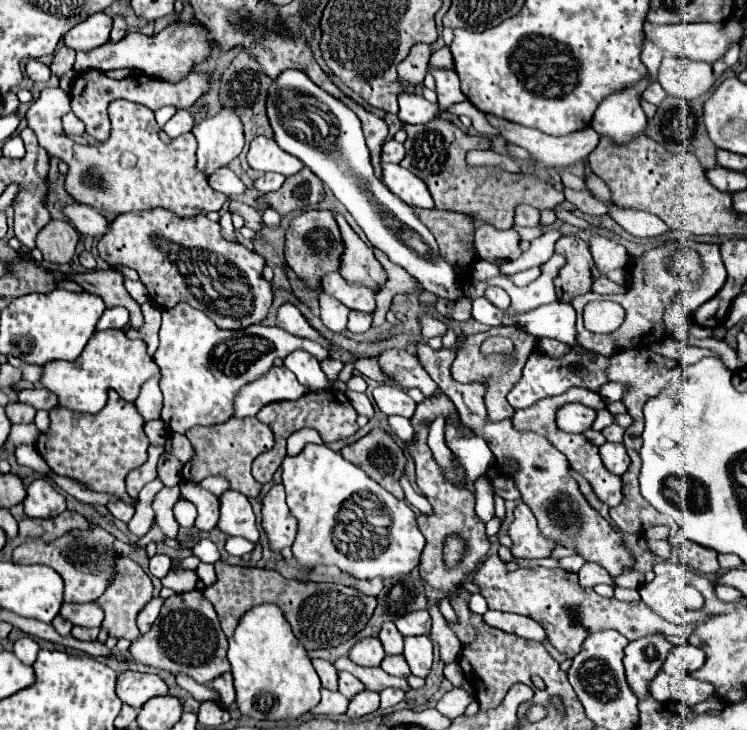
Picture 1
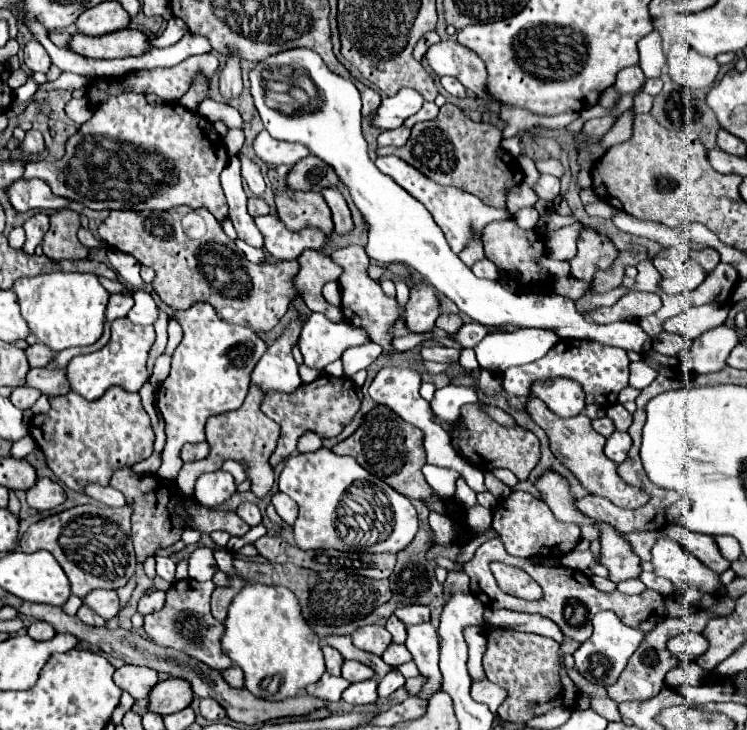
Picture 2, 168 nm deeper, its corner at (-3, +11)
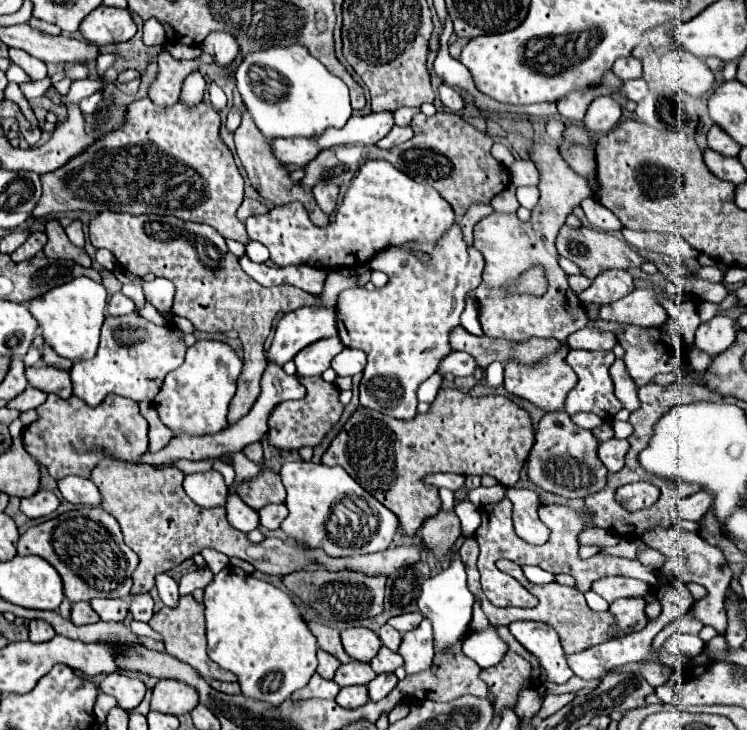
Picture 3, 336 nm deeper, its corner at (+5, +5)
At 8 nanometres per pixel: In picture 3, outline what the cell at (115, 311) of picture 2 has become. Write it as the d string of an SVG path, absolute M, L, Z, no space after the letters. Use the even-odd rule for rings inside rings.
M121 292L113 294L113 296L109 298L109 302L107 302L107 312L109 312L111 316L131 314L133 310L135 310L133 300L131 300L131 298L127 298L127 296L125 296L125 294L121 294Z

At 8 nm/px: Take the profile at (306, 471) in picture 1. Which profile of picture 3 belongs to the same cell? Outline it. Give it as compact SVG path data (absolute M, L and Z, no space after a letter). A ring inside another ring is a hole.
M299 460L299 462L283 464L279 474L281 474L283 486L287 490L285 506L289 508L289 516L281 522L281 530L289 538L299 540L299 542L307 544L309 548L323 548L331 557L353 556L353 554L349 554L349 548L357 548L359 554L371 554L371 552L381 552L381 550L389 548L393 536L399 530L397 518L383 504L379 504L375 498L371 498L371 494L367 494L341 466L329 468L323 464Z

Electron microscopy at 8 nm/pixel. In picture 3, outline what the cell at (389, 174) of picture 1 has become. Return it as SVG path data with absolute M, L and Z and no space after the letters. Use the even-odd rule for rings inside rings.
M367 160L359 168L357 176L351 180L341 204L337 206L331 222L325 228L319 228L309 220L309 214L305 206L301 206L301 202L289 202L285 206L275 206L267 214L251 216L245 224L247 224L249 238L267 246L273 264L281 268L291 266L291 264L307 264L307 266L315 266L321 270L337 270L337 268L365 266L371 262L375 252L381 252L389 246L405 244L411 240L435 242L441 238L445 230L449 230L453 222L455 222L455 214L451 206L441 198L441 194L435 188L411 180L387 160Z

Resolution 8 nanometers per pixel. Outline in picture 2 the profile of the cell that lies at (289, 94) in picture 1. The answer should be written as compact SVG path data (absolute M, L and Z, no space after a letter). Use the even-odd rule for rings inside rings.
M295 48L295 50L285 50L279 52L275 56L269 56L267 60L259 62L251 74L251 92L255 98L255 106L259 110L259 116L265 124L265 130L277 138L277 140L285 140L285 142L299 142L305 144L309 148L309 152L317 158L321 158L325 164L329 164L339 180L349 188L351 198L355 202L355 206L359 208L359 212L363 214L367 226L369 226L369 244L367 244L367 254L369 258L373 258L379 264L389 264L389 262L399 262L405 264L407 268L413 268L417 274L421 274L431 286L435 286L435 290L439 290L441 294L445 294L447 298L451 298L461 312L465 312L471 320L485 324L485 326L499 326L499 324L517 324L519 328L543 328L543 330L553 330L559 338L577 338L577 340L593 340L599 344L609 344L609 346L617 346L623 350L633 350L639 354L645 354L651 350L651 338L643 332L643 328L637 322L611 322L611 324L595 324L591 320L587 320L577 308L575 302L567 296L559 296L559 294L533 294L533 292L521 292L521 294L513 294L509 290L505 290L499 282L495 280L483 280L477 278L471 268L467 268L459 256L449 248L445 234L441 232L441 228L437 228L433 216L429 214L429 210L415 200L409 192L405 192L397 182L393 182L389 176L385 176L375 162L369 158L369 144L361 132L361 96L359 90L355 88L355 84L347 78L341 78L333 72L329 72L329 68L325 66L325 62L321 60L319 54L307 50L307 48ZM301 84L315 84L315 94L309 94L305 90L301 90Z

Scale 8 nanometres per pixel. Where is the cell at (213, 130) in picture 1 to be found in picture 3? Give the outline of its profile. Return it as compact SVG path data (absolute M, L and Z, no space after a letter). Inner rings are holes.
M213 32L201 42L201 50L211 54L215 58L217 66L225 68L227 64L231 64L235 60L235 56L239 52L239 46L237 46L237 38L233 34Z

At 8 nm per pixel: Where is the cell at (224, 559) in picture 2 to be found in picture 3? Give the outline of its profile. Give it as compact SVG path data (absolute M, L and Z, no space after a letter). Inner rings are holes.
M227 566L205 588L207 654L239 678L243 696L279 706L295 690L307 686L317 670L317 640L301 618L291 596L241 568Z

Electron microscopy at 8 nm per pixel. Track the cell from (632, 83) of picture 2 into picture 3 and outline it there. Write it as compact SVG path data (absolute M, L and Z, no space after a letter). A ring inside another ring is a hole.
M617 58L617 62L613 64L613 72L621 78L621 80L629 80L629 78L641 78L641 60L639 58Z

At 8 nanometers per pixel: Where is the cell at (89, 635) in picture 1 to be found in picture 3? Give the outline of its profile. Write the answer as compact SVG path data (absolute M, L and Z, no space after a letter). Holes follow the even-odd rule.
M75 602L71 608L71 622L75 626L85 626L85 624L93 624L99 622L97 612L89 606L89 602Z

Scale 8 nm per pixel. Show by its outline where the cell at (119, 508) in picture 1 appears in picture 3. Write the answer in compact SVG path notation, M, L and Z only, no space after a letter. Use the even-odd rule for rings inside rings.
M65 476L57 482L57 488L59 488L61 496L71 504L83 504L83 506L99 506L101 504L97 486L89 478Z

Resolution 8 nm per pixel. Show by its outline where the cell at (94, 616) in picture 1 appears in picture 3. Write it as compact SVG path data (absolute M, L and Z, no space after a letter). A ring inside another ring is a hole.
M95 598L91 602L91 606L101 616L101 620L123 622L129 612L129 598L127 600L99 600L99 598Z

